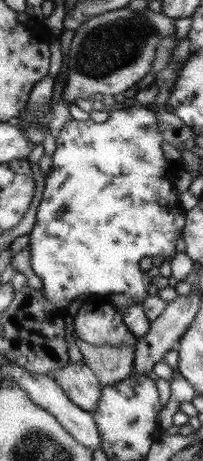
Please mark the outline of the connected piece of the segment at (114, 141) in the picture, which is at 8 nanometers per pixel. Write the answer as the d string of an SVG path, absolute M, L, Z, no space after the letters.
M141 106L131 107L131 109L125 109L125 111L113 111L111 117L108 117L104 122L96 122L91 118L85 121L72 119L63 126L59 136L57 136L55 152L52 155L53 164L45 176L45 189L37 208L36 222L29 235L29 249L31 250L31 268L43 282L41 291L48 301L57 304L58 307L68 309L68 304L71 305L74 300L81 298L83 295L108 299L108 296L113 294L123 294L128 298L135 298L138 304L142 305L145 298L154 292L154 287L152 286L151 275L141 271L139 262L143 257L163 257L163 259L169 261L176 254L177 248L175 246L181 229L184 229L187 211L179 202L179 195L174 185L174 178L177 176L178 170L173 162L165 157L162 149L165 139L159 130L158 119L155 114L157 114L155 111L147 111Z

